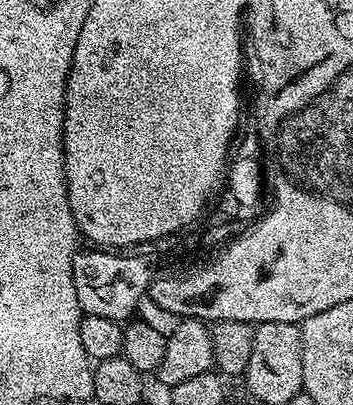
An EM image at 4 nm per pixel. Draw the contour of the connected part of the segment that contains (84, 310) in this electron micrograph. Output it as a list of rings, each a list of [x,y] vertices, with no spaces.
[[[104,247],[77,248],[72,260],[72,278],[81,314],[102,315],[102,319],[124,323],[137,312],[139,301],[147,294],[154,274],[142,258],[127,257],[124,253],[127,252],[109,251]]]

